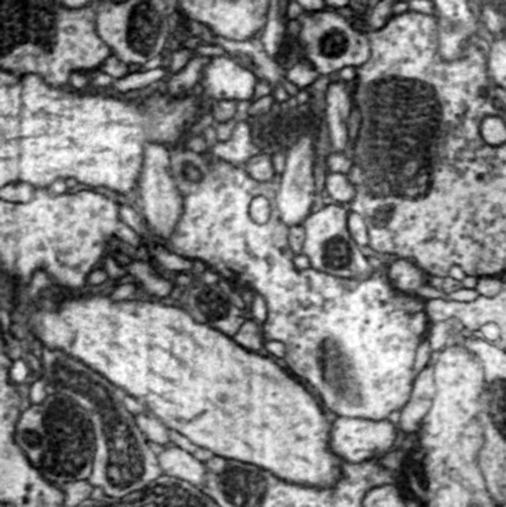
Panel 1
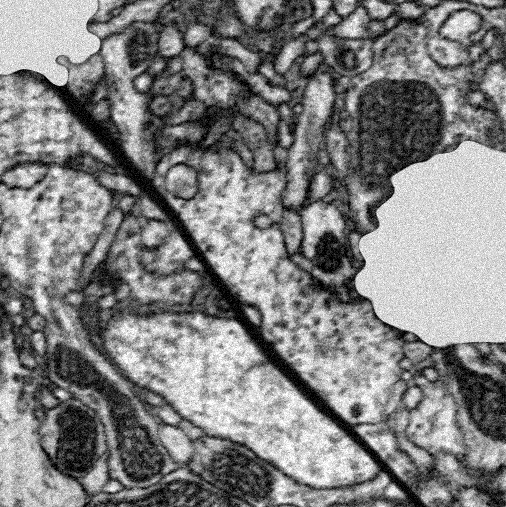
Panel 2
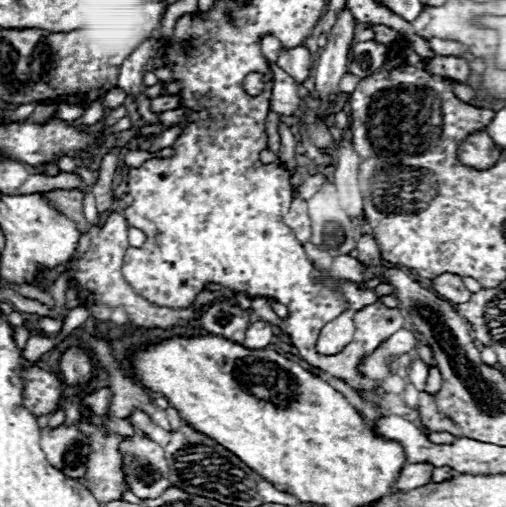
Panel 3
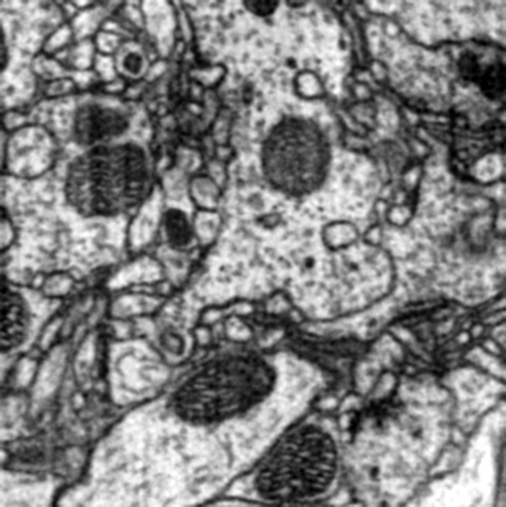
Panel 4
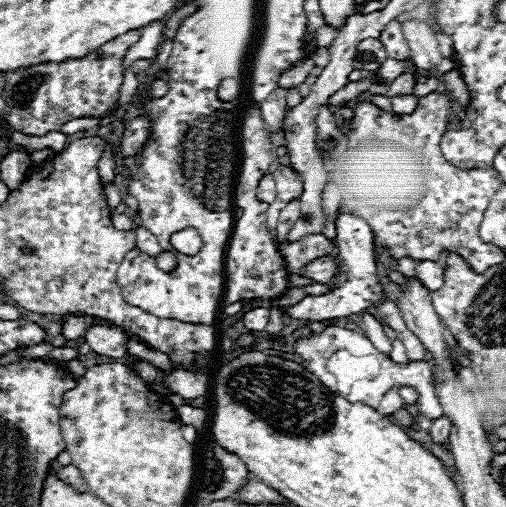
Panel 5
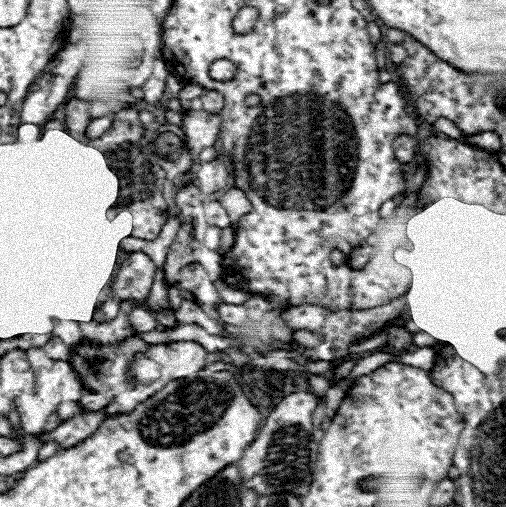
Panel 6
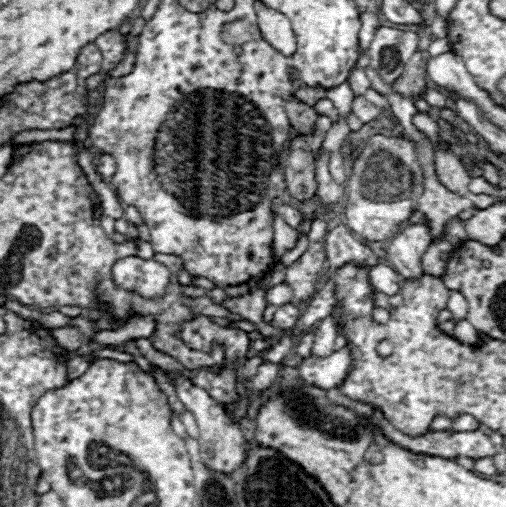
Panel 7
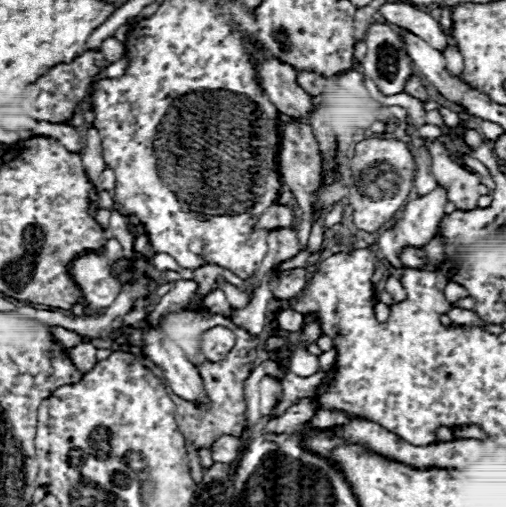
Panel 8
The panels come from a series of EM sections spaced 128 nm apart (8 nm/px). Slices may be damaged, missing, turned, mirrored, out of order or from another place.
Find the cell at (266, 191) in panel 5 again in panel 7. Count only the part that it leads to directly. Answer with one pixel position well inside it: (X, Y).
(285, 238)

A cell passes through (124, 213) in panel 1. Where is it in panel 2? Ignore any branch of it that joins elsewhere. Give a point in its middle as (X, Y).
(114, 182)

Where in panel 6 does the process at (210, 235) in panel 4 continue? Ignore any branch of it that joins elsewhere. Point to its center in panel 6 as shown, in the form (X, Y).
(216, 217)

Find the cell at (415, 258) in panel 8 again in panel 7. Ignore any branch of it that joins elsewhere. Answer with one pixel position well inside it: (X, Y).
(434, 262)

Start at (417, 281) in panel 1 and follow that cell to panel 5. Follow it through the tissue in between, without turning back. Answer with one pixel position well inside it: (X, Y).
(297, 255)

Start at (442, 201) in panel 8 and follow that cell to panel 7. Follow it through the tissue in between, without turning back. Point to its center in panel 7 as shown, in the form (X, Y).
(405, 251)

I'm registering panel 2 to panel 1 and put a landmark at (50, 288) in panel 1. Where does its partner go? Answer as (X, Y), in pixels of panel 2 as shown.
(53, 285)

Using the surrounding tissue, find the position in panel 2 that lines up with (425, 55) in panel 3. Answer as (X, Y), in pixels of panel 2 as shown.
(422, 58)

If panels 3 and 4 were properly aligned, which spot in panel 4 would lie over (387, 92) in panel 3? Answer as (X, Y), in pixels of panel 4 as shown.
(118, 92)

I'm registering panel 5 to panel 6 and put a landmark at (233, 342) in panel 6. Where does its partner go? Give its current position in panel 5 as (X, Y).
(262, 339)

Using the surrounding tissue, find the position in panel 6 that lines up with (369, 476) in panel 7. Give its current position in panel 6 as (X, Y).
(127, 477)

